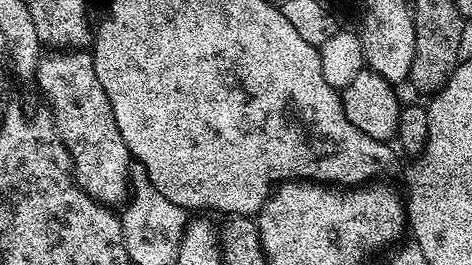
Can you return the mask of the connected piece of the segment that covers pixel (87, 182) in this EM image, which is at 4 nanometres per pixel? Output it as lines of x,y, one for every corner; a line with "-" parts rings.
52,50
41,55
34,84
48,99
45,101
52,110
60,140
72,159
76,184
99,204
123,205
130,192
128,147
114,122
110,98
106,98
106,90
102,90
102,82
98,82
98,74
94,74
91,51

